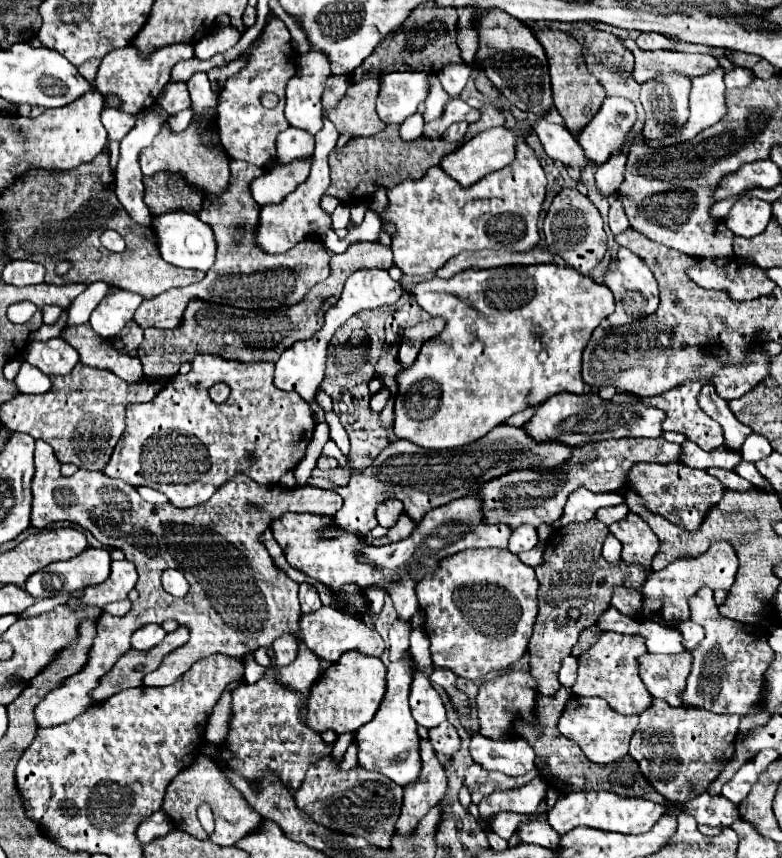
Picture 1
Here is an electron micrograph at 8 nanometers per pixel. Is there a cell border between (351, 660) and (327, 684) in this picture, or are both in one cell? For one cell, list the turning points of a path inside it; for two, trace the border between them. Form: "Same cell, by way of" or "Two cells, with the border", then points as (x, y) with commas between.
Same cell, by way of (344, 675), (326, 678)

